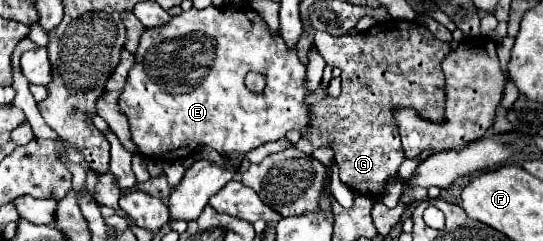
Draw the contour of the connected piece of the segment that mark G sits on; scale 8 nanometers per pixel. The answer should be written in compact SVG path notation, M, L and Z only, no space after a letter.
M399 19L379 23L357 35L333 37L317 31L315 47L327 65L343 69L341 95L311 105L313 129L295 147L311 155L317 147L329 145L335 151L341 181L353 193L377 201L387 179L397 173L405 159L393 113L399 107L411 107L435 123L445 120L445 75L441 61L451 47L439 41L427 27Z

